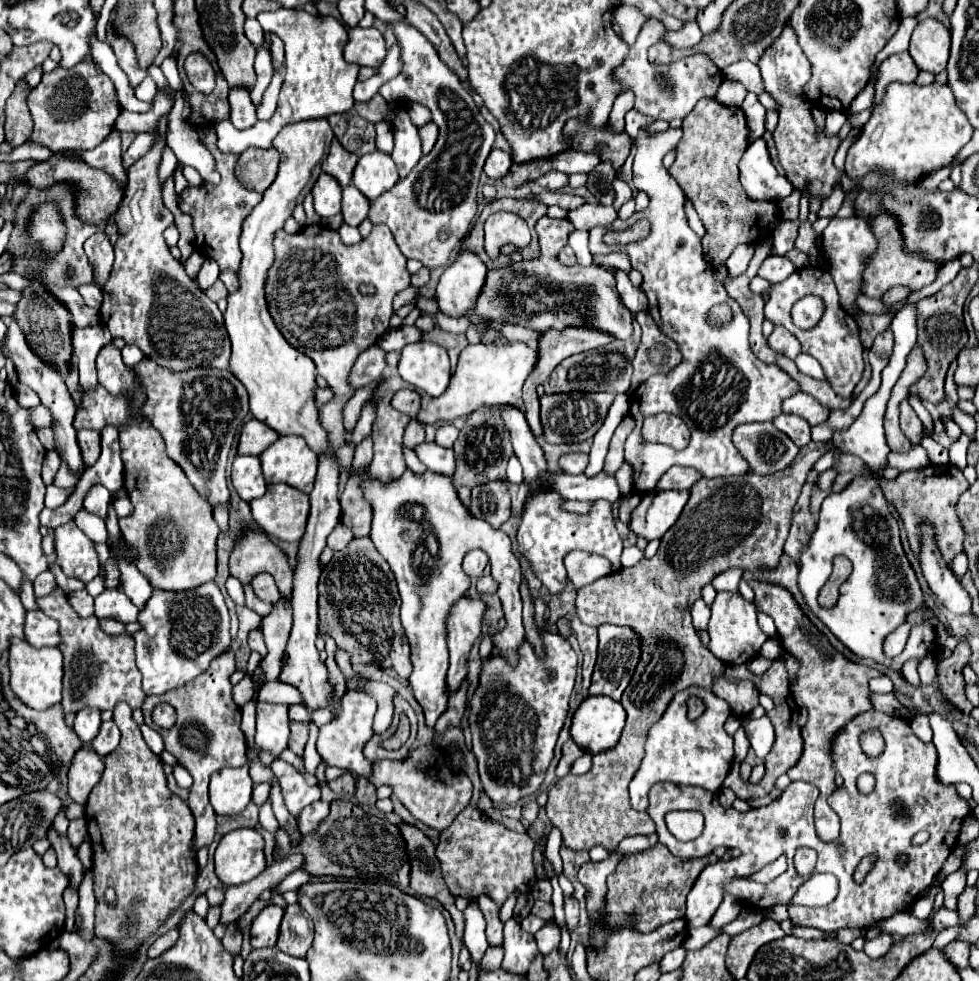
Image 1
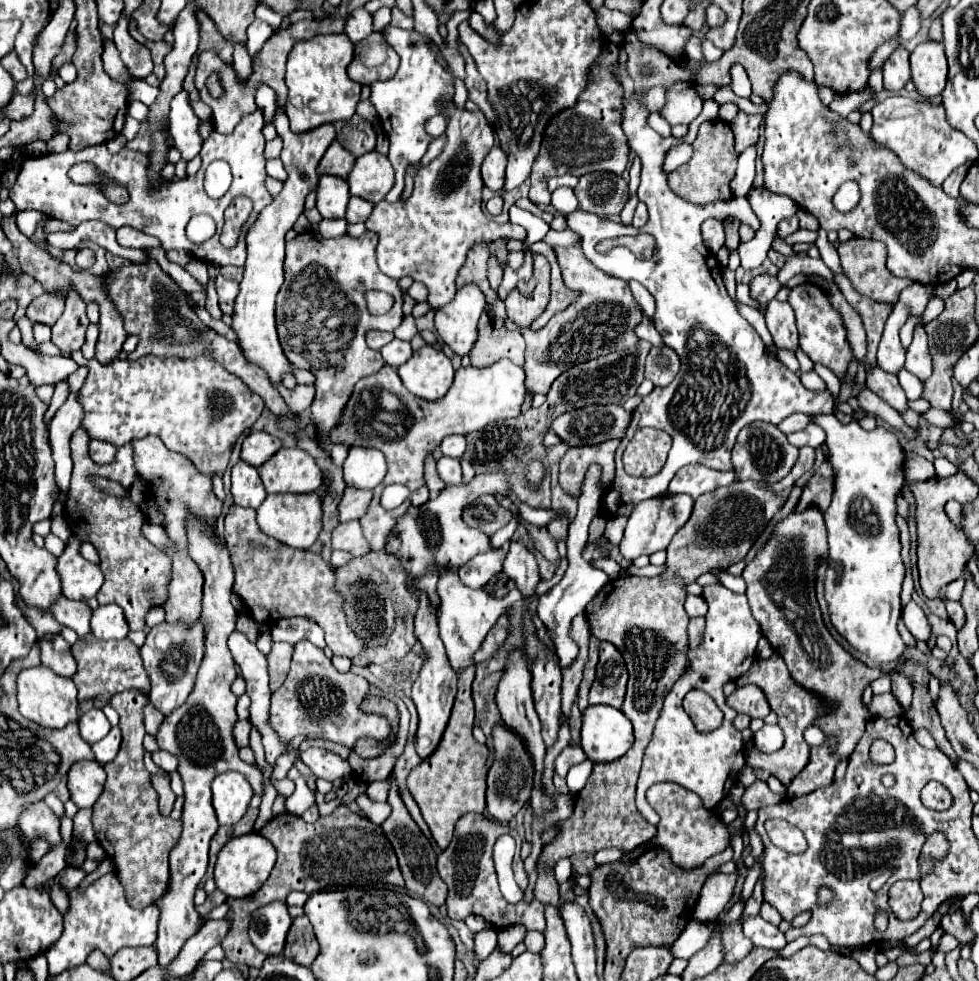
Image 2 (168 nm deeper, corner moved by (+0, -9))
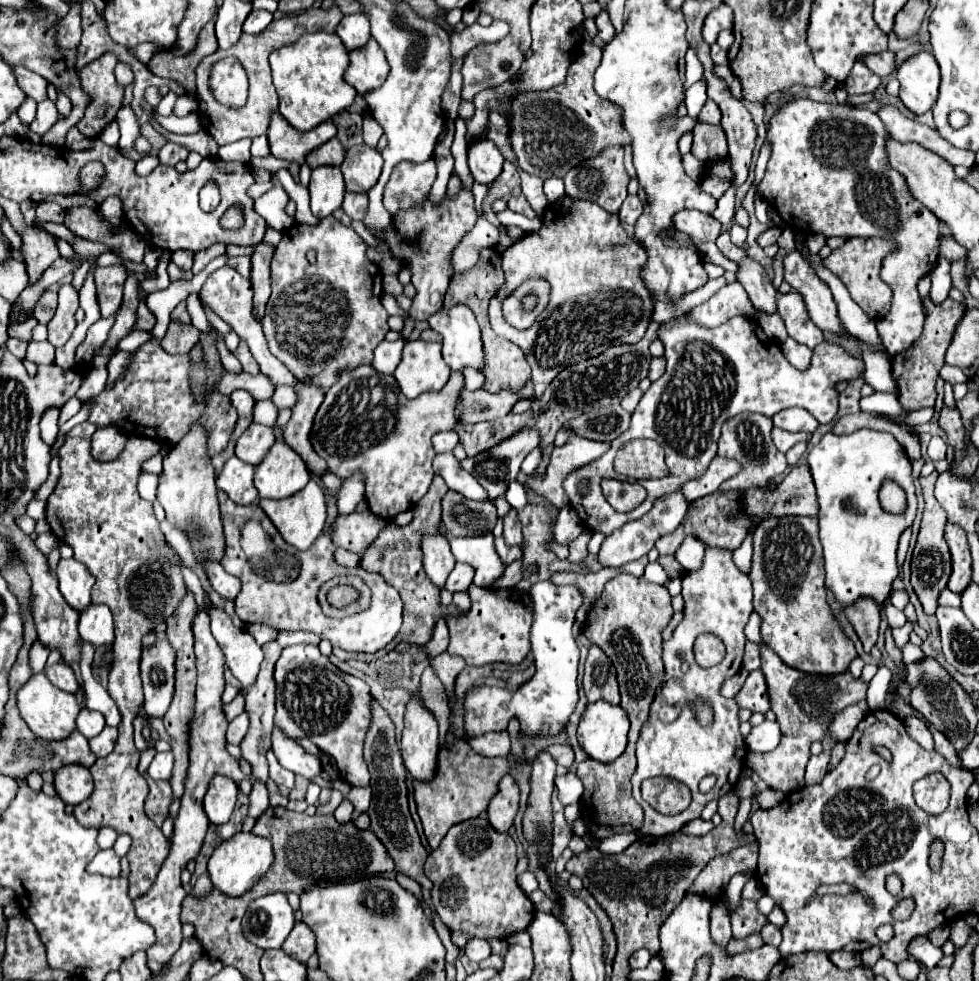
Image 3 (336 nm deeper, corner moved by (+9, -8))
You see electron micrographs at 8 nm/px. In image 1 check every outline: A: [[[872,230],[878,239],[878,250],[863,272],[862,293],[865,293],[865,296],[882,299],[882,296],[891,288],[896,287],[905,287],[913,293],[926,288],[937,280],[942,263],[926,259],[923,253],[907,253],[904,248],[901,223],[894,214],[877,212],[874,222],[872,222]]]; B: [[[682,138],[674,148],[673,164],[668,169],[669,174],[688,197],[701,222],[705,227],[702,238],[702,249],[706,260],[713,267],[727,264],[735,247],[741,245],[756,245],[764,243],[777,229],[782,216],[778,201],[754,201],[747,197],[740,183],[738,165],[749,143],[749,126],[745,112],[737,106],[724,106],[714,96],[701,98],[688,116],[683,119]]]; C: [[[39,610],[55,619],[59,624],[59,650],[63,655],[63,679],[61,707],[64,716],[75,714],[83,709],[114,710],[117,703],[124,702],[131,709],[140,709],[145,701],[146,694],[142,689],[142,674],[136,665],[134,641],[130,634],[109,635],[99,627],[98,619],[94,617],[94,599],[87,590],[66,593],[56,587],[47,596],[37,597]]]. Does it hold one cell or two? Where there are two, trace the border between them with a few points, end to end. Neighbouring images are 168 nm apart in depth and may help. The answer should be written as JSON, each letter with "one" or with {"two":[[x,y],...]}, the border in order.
{"A":"one","B":"one","C":{"two":[[66,593],[70,605],[79,615],[93,617]]}}

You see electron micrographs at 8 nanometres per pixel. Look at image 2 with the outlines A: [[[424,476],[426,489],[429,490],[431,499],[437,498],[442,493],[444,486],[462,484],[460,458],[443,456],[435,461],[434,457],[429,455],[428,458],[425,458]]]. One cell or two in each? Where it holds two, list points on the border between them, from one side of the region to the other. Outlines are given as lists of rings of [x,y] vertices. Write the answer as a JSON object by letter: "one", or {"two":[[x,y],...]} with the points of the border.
{"A":{"two":[[436,461],[435,470],[446,485]]}}

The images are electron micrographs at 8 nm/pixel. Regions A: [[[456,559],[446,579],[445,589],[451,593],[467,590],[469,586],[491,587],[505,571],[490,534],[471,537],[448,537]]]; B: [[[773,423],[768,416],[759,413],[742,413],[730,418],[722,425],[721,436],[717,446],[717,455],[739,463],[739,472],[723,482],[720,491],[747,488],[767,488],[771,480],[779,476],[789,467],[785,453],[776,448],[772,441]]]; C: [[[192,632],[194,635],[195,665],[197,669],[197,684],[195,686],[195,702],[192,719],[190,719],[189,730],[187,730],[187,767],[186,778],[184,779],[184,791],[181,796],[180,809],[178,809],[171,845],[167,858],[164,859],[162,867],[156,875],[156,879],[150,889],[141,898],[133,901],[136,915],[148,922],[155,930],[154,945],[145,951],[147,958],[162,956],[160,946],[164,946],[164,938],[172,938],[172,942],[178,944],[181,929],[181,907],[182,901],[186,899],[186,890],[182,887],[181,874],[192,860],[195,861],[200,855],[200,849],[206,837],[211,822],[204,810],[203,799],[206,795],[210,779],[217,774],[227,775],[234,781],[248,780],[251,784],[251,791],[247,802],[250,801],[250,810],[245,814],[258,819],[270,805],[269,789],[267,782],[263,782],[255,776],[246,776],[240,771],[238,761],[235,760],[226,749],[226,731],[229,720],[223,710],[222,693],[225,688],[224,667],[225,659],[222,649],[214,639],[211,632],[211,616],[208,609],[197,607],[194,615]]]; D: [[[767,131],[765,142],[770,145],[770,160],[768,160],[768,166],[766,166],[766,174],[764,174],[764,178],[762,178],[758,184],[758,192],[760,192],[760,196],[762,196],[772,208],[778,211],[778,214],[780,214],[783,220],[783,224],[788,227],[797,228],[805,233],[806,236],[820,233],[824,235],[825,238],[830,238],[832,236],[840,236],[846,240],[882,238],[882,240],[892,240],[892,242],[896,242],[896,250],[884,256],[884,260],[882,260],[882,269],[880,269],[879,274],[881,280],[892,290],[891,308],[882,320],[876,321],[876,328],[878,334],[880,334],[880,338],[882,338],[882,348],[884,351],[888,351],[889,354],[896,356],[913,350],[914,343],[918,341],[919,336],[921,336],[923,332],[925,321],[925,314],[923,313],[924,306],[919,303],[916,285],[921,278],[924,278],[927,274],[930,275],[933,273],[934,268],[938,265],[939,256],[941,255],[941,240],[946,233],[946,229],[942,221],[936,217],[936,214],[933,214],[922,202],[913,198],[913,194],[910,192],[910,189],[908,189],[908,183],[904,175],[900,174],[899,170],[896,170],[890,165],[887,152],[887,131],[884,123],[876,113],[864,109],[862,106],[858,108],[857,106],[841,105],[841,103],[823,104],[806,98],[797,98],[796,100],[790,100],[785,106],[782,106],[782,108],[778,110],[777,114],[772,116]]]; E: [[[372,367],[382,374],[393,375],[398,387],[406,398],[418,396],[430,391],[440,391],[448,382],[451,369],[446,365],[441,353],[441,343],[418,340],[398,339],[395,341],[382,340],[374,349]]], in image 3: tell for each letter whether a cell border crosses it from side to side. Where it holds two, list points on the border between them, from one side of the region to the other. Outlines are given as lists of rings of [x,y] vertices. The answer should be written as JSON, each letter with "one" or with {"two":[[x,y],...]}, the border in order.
{"A":{"two":[[457,563],[459,561],[468,563],[474,569],[473,582]]},"B":"one","C":"one","D":"one","E":{"two":[[406,340],[401,357],[393,374]]}}

